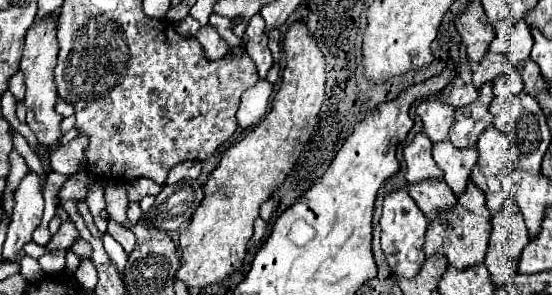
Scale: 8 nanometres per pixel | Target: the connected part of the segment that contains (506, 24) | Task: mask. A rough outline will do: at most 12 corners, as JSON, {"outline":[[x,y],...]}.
{"outline":[[497,21],[493,53],[515,67],[529,59],[533,35],[525,21]]}

